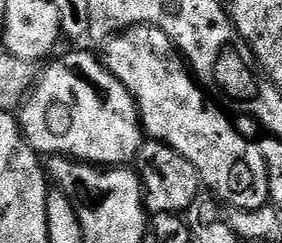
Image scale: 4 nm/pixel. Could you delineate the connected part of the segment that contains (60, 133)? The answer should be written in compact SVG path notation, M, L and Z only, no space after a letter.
M72 51L61 59L55 59L47 64L49 67L45 71L43 68L39 72L35 87L19 108L18 122L24 132L24 140L41 157L66 155L69 159L79 159L82 163L105 169L131 164L146 136L140 125L140 110L126 85L122 85L122 81L118 81L118 77L108 72L103 62L88 51Z

